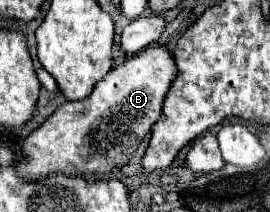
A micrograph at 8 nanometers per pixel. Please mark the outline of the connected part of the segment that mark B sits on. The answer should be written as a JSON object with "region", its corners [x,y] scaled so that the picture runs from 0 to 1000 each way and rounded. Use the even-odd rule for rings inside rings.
{"region":[[[556,212],[504,269],[467,278],[452,307],[422,316],[393,363],[378,363],[356,392],[348,429],[326,458],[296,476],[244,476],[89,656],[89,750],[74,759],[67,788],[81,835],[126,854],[163,825],[193,825],[207,807],[252,825],[385,825],[407,797],[430,797],[452,769],[467,769],[489,741],[504,675],[533,656],[533,637],[593,552],[607,439],[622,429],[622,401],[637,392],[644,354],[652,307],[637,288],[637,259],[585,212]]]}

